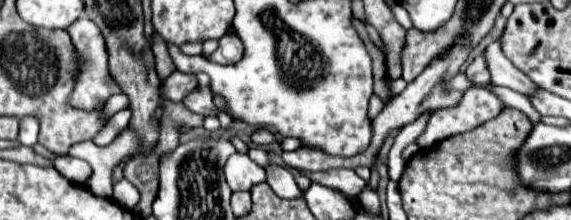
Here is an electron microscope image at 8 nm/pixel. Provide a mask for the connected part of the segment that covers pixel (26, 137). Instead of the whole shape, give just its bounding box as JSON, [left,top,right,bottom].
[17,116,39,146]

